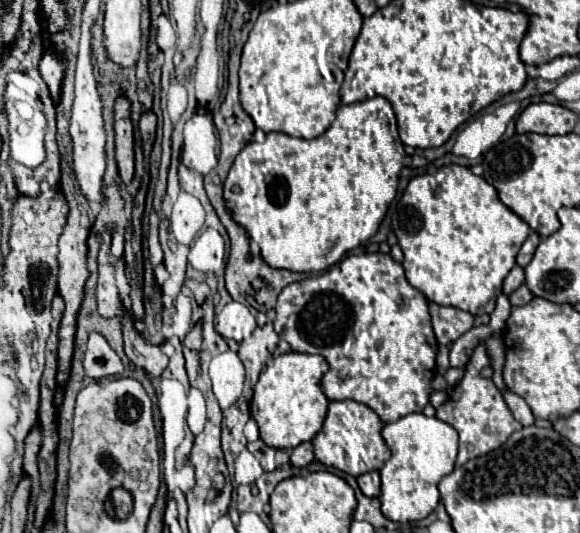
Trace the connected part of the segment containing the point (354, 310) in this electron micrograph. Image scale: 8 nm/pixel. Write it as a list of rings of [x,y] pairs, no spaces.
[[[389,254],[347,256],[319,276],[285,286],[277,298],[275,332],[291,344],[293,352],[319,354],[329,362],[329,372],[323,376],[323,392],[329,400],[361,402],[383,422],[395,422],[405,414],[421,412],[429,404],[437,338],[433,334],[427,298],[407,282],[403,266]]]

